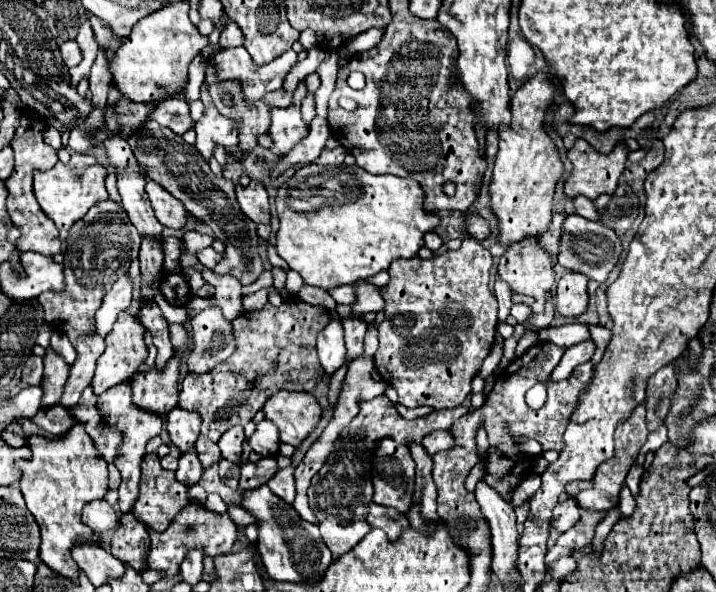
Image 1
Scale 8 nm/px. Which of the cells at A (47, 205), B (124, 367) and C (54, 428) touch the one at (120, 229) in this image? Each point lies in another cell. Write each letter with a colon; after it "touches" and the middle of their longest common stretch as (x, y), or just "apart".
A: touches (87, 211)
B: touches (97, 360)
C: touches (63, 406)

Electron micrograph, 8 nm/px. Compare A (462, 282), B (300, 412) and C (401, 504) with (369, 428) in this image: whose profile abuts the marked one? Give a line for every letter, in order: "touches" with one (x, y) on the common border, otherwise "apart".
A: touches (448, 408)
B: apart
C: touches (374, 450)

